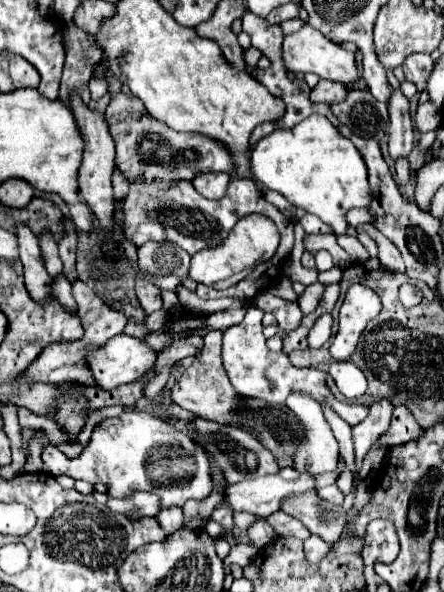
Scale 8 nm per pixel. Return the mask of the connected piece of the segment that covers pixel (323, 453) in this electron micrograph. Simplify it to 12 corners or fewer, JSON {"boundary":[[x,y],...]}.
{"boundary":[[292,392],[286,406],[304,428],[294,468],[336,470],[338,442],[320,404]]}

